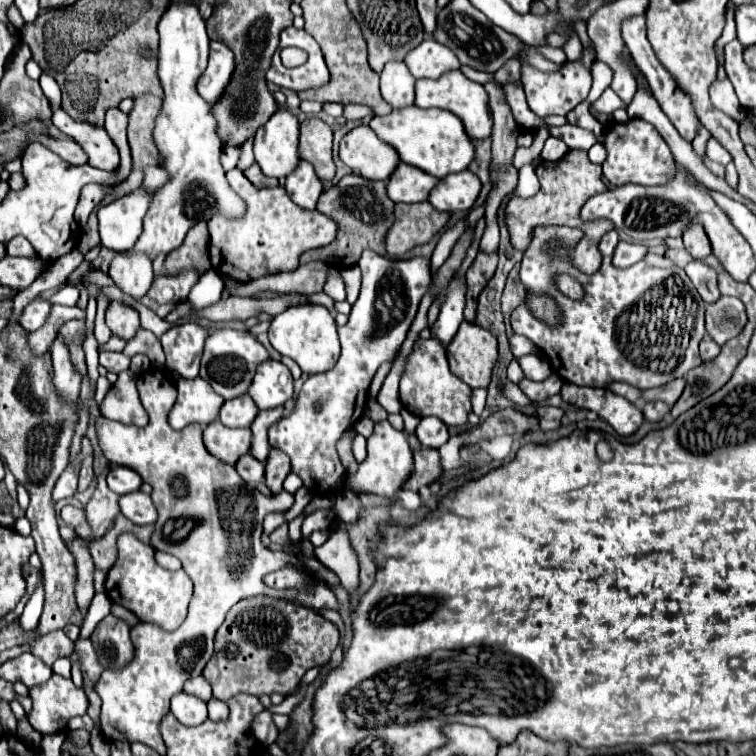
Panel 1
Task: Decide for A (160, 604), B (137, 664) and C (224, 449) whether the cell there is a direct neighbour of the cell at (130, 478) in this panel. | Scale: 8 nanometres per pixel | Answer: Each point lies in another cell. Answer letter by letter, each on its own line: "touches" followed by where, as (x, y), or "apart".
A: apart
B: touches (131, 469)
C: apart

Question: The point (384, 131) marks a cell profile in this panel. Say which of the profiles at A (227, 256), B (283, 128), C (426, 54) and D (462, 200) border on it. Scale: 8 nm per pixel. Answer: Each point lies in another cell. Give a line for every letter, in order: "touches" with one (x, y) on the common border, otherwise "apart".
A: apart
B: apart
C: apart
D: touches (453, 172)

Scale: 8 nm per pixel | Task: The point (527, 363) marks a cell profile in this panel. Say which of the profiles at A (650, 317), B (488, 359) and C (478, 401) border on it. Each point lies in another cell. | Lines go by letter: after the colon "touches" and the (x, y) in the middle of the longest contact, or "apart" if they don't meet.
A: touches (547, 362)
B: apart
C: apart

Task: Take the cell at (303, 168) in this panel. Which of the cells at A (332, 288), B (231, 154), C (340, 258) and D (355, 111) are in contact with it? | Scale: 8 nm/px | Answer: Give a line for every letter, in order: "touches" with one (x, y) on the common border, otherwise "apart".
A: apart
B: apart
C: touches (318, 199)
D: apart

